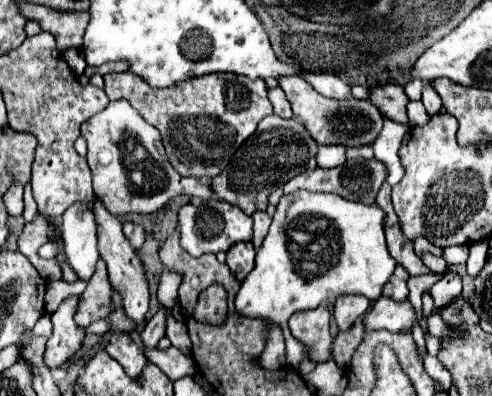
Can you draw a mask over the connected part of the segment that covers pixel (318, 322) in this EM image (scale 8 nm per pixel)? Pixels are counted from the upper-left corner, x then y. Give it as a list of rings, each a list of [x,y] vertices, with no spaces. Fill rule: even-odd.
[[[319,306],[309,312],[295,312],[289,318],[291,334],[309,346],[309,356],[313,362],[325,362],[331,354],[331,334],[329,334],[329,310]]]

